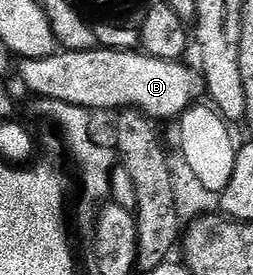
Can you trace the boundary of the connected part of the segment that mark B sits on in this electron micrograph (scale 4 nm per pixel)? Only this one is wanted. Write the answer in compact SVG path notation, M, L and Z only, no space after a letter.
M59 49L43 58L23 58L17 63L16 74L22 77L22 82L31 90L31 95L39 98L76 104L91 112L117 112L129 108L139 110L141 114L147 114L155 120L181 119L203 93L204 83L199 71L189 70L185 61L160 60L137 49L102 49L84 52Z

